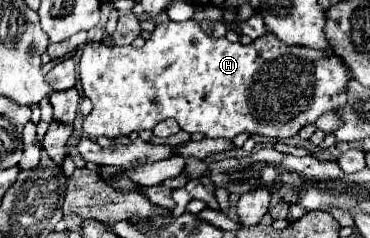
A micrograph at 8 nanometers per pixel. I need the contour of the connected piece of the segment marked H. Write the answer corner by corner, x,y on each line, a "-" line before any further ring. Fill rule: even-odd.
164,21
164,23
158,23
156,29
150,33
150,39
146,41
144,47
136,49
136,47
118,47
118,45
108,45
108,43
86,43
84,49
82,49
82,57
80,57
80,81
82,81
82,89
84,89
84,95
92,101
92,113
84,119
84,131
98,139
98,137
118,137
118,135
128,135
132,131
144,131
144,129
154,129
160,121
164,119
176,119
178,125
188,131
188,133
202,133
204,137
224,137
224,139
232,139
236,137
238,133
252,133
252,135
260,135
260,137
268,137
268,139
288,139
288,137
294,137
304,125
308,123
316,123
316,119
326,113
326,111
336,111
338,107
342,107
346,103
346,93
344,93
344,87
346,87
346,81
348,81
348,73
346,73
346,67
342,65
342,61
334,55
326,57
324,53
316,51
316,49
310,49
310,47
294,47
294,45
286,45
282,41
278,41
278,37
274,37
272,33
266,35
266,37
260,37
256,39
254,43
250,45
244,45
244,43
230,43
228,39
220,37
220,39
214,39
214,37
208,37
200,23
198,21
184,21
184,23
176,23
176,21

